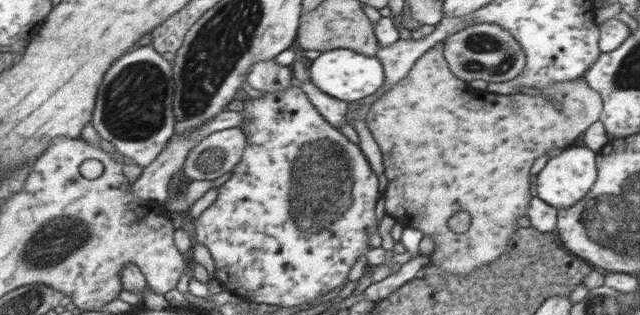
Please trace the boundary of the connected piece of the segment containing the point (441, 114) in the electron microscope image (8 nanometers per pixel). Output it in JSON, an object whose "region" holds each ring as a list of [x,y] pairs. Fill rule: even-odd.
{"region":[[[438,42],[416,60],[405,78],[371,104],[365,117],[368,132],[379,146],[384,162],[383,174],[388,180],[384,192],[385,214],[403,226],[421,229],[431,238],[436,249],[428,256],[428,264],[436,266],[440,263],[440,268],[448,274],[466,275],[477,268],[486,269],[487,262],[498,262],[506,244],[517,232],[518,224],[522,224],[530,200],[535,197],[534,164],[538,164],[548,150],[568,147],[578,134],[598,121],[598,114],[604,107],[601,96],[584,79],[550,83],[539,88],[540,94],[530,96],[520,91],[496,96],[494,92],[478,90],[450,72],[442,52],[442,42]],[[554,102],[560,103],[560,110],[556,110]],[[392,134],[398,138],[384,140],[384,136]],[[460,210],[472,220],[465,232],[454,233],[448,229],[446,221]]]}

